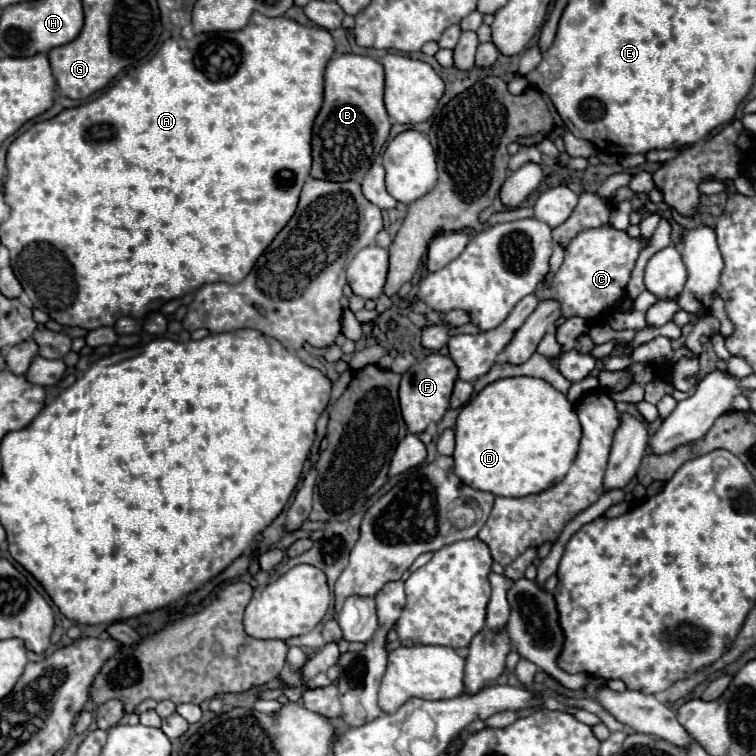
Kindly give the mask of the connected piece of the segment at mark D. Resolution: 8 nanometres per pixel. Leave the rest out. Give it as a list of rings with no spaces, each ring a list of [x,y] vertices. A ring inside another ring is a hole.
[[[509,377],[487,385],[459,413],[455,425],[455,475],[469,487],[501,497],[541,493],[561,481],[579,449],[581,425],[575,405],[547,381]]]

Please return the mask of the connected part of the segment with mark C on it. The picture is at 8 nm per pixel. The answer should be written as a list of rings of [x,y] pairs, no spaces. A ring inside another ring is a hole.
[[[609,225],[585,229],[569,241],[569,245],[565,247],[563,265],[559,267],[551,283],[541,281],[537,285],[535,295],[539,301],[547,301],[547,299],[559,301],[561,317],[565,319],[581,317],[591,325],[593,321],[599,321],[601,317],[611,313],[615,303],[623,299],[635,261],[641,249],[645,249],[647,245],[649,245],[647,239],[629,237],[627,231]]]

